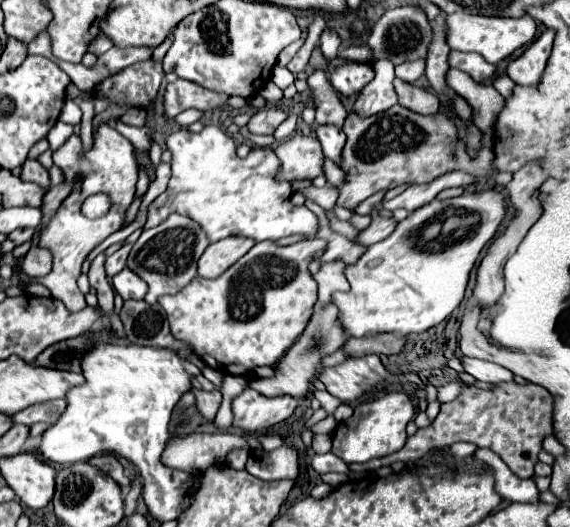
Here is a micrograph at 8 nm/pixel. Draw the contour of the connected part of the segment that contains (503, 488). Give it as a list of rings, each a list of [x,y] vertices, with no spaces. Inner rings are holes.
[[[477,449],[475,457],[483,463],[487,463],[495,475],[495,491],[511,503],[535,503],[539,501],[539,489],[535,487],[533,479],[521,479],[515,477],[515,473],[511,473],[507,469],[507,465],[503,465],[501,457],[495,457],[495,453],[491,453],[489,449]]]

